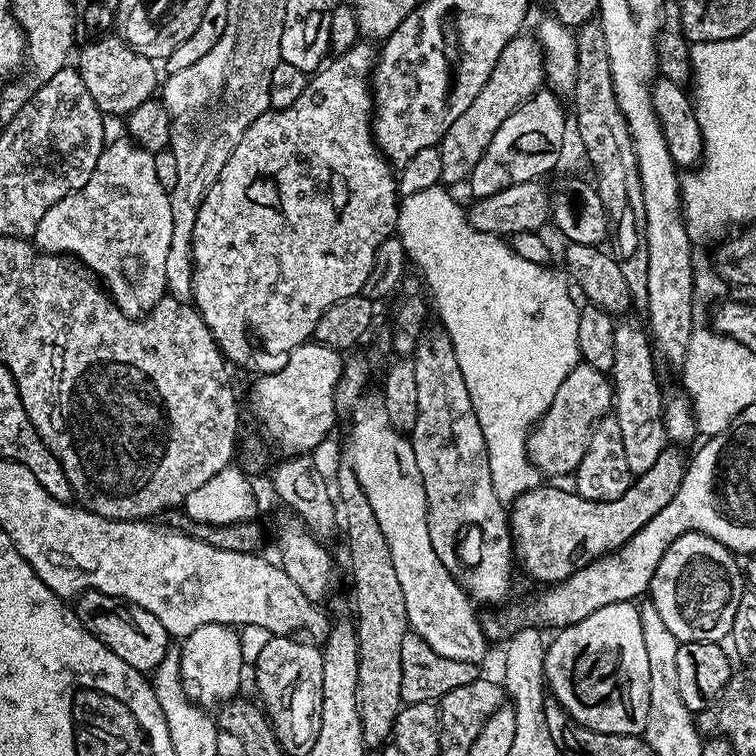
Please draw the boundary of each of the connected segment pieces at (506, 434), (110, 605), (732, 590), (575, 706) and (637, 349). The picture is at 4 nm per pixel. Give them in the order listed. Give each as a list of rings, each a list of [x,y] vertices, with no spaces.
[[[434,187],[422,190],[422,194],[403,197],[396,215],[395,235],[399,236],[409,261],[420,267],[432,295],[431,307],[434,312],[436,307],[444,323],[441,324],[443,331],[448,333],[454,354],[458,354],[458,367],[462,369],[462,378],[466,378],[466,390],[470,390],[470,402],[474,402],[482,438],[486,438],[494,494],[508,506],[526,494],[526,490],[541,487],[540,471],[528,461],[528,438],[536,421],[554,402],[558,386],[566,382],[566,374],[581,363],[578,350],[580,308],[572,301],[573,289],[563,271],[555,272],[552,266],[518,258],[501,237],[475,232],[463,211],[440,212],[440,191],[439,187]]]
[[[81,592],[74,600],[76,617],[106,645],[126,666],[134,666],[134,670],[145,674],[155,673],[156,667],[166,658],[170,650],[170,637],[166,626],[150,614],[150,610],[142,610],[142,606],[132,604],[129,600],[119,600],[117,596],[101,592]]]
[[[701,532],[682,534],[666,554],[658,562],[658,570],[654,570],[654,578],[650,589],[650,602],[658,610],[662,622],[666,622],[666,630],[674,634],[681,642],[706,643],[708,641],[723,641],[731,633],[734,626],[734,614],[738,610],[741,594],[746,590],[745,577],[742,575],[742,564],[739,559],[714,538]]]
[[[618,602],[610,606],[602,606],[602,610],[594,610],[590,618],[582,618],[582,622],[572,624],[569,628],[559,629],[556,636],[547,645],[544,653],[544,678],[551,695],[582,726],[602,734],[618,734],[619,736],[640,736],[646,726],[646,714],[650,714],[650,661],[646,658],[646,642],[642,642],[642,622],[640,610],[635,603]]]
[[[628,314],[616,320],[614,366],[610,379],[614,393],[614,415],[618,430],[622,430],[622,446],[626,450],[626,466],[630,466],[633,474],[639,474],[654,466],[658,454],[669,447],[670,441],[664,425],[665,393],[660,392],[660,380],[656,377],[657,361],[654,359],[650,333],[645,321],[635,318],[640,319]]]

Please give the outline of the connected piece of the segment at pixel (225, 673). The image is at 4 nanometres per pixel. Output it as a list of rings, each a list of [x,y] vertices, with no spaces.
[[[203,624],[183,637],[180,653],[180,681],[193,704],[212,710],[233,699],[240,688],[240,675],[246,671],[240,645],[240,632],[226,624]]]

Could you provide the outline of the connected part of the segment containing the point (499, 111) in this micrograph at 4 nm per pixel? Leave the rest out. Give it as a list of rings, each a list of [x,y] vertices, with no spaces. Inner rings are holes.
[[[521,34],[510,41],[502,54],[498,54],[498,62],[494,62],[494,70],[490,70],[490,78],[486,78],[486,86],[478,90],[478,98],[470,102],[470,110],[466,110],[454,121],[454,126],[446,130],[438,145],[442,154],[442,181],[447,184],[460,184],[469,179],[478,166],[478,158],[486,154],[486,146],[490,146],[490,138],[498,134],[498,126],[518,110],[532,97],[541,91],[545,83],[544,51],[540,42],[532,34]]]

